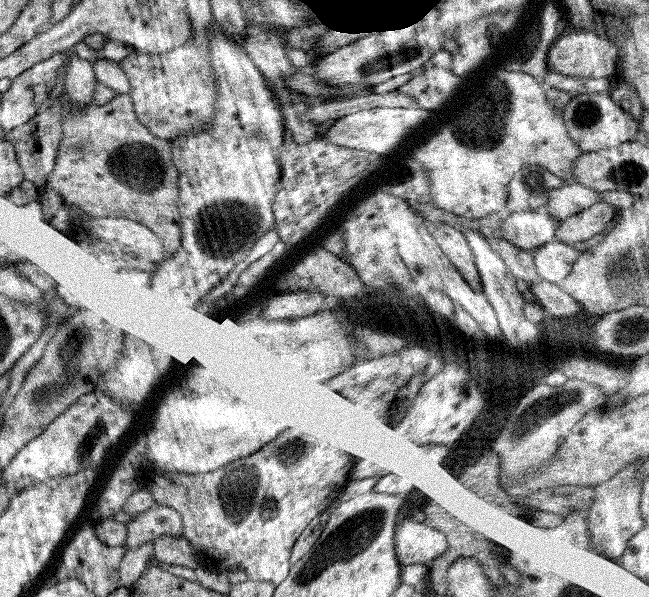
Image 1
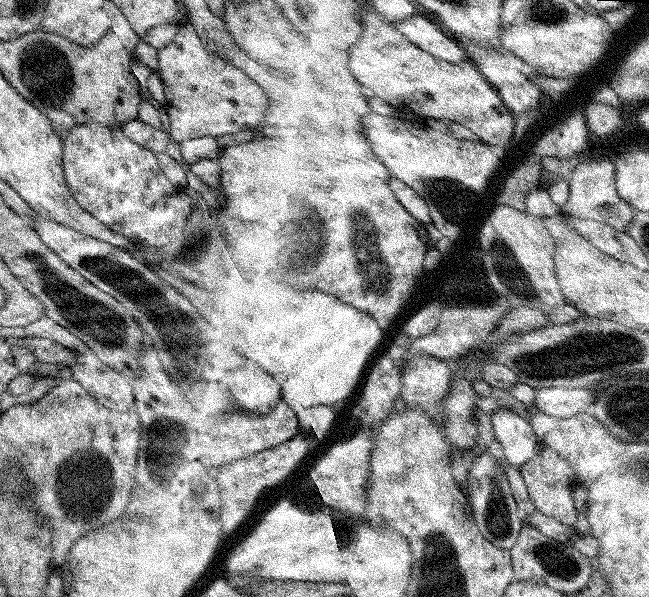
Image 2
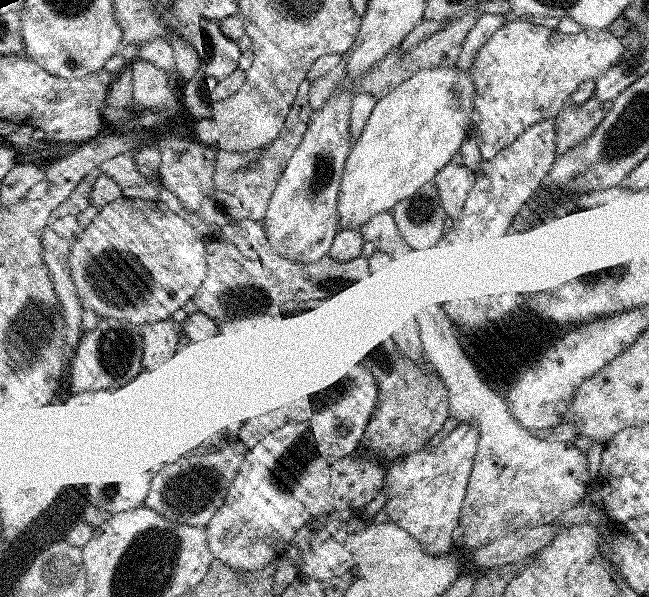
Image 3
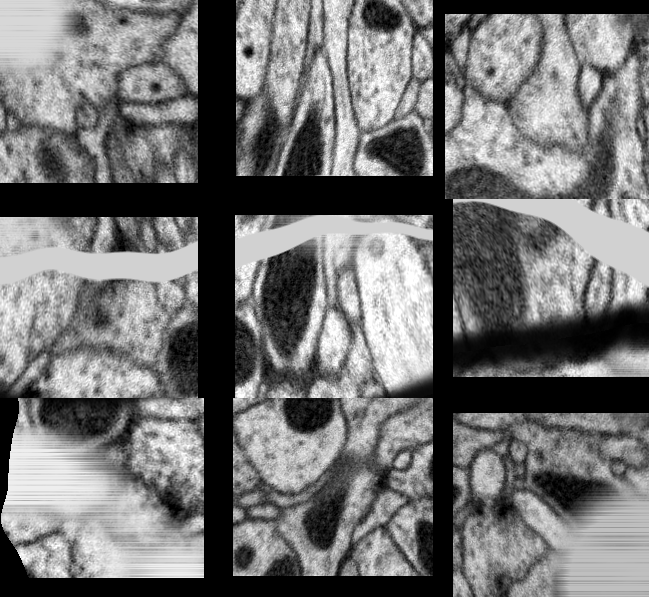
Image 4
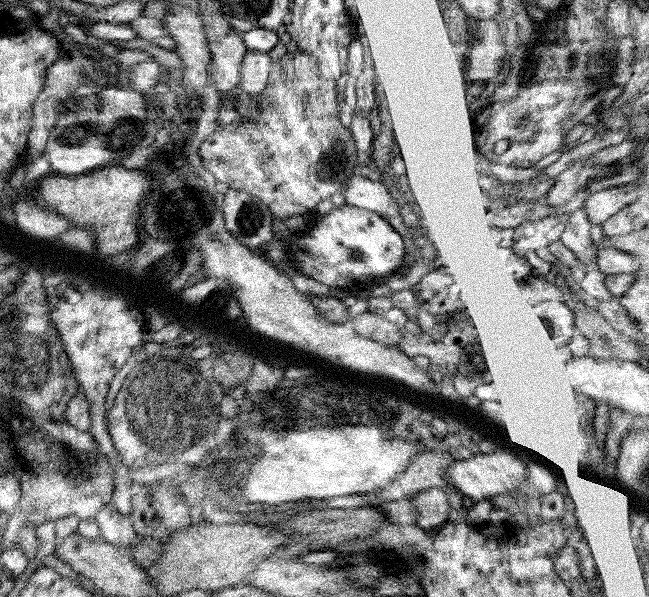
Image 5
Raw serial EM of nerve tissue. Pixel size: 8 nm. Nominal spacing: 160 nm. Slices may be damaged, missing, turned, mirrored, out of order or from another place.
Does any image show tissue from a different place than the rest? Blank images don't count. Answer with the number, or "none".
5

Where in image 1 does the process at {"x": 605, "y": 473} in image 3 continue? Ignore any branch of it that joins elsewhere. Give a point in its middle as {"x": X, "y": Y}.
{"x": 21, "y": 102}

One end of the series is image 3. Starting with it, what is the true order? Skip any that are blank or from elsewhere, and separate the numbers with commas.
3, 1, 2, 4

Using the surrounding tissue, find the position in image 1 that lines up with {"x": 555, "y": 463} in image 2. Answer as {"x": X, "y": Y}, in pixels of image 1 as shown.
{"x": 579, "y": 260}

